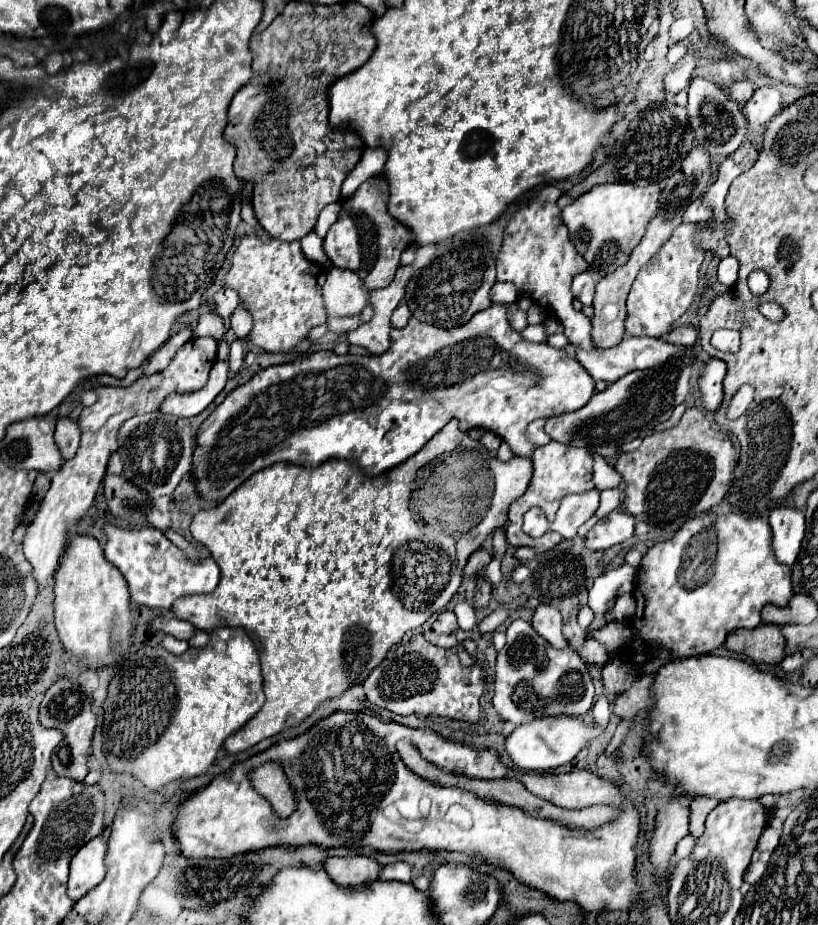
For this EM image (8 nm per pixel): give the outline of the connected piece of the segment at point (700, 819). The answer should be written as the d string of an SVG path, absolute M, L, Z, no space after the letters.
M697 797L691 799L689 809L691 809L691 823L689 823L689 835L693 837L701 837L703 835L703 823L707 819L707 815L719 805L719 801L709 799L709 797Z

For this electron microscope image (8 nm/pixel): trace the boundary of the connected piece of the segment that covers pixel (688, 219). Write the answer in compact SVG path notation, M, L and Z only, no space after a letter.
M701 199L693 201L687 211L685 211L685 217L683 217L683 223L695 223L695 221L703 221L705 217L709 217L711 211L705 207L705 203Z

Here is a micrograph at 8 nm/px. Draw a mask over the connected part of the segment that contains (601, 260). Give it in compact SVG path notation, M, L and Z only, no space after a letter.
M609 183L595 185L589 193L583 193L563 211L563 223L569 227L571 243L585 257L589 269L597 275L607 275L627 263L631 249L641 241L647 221L657 213L661 187L657 183L637 187L633 183Z

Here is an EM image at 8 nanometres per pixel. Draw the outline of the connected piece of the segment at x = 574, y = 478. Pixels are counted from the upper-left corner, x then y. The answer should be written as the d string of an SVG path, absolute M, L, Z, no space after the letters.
M549 441L547 445L539 447L533 451L533 465L535 465L535 471L533 471L533 479L525 491L525 495L521 495L519 499L515 499L509 507L509 525L507 525L507 541L513 545L513 547L531 547L535 549L537 553L541 551L547 551L551 547L555 547L559 541L561 541L561 535L555 533L555 531L547 531L545 535L541 535L539 539L533 539L529 537L527 533L523 533L521 525L523 525L523 515L531 509L531 507L539 507L547 521L553 521L555 519L555 513L561 505L561 499L569 493L579 493L579 491L589 491L593 489L593 483L591 483L591 477L593 477L593 455L589 453L589 449L585 447L567 447L567 445L561 445L557 441Z

